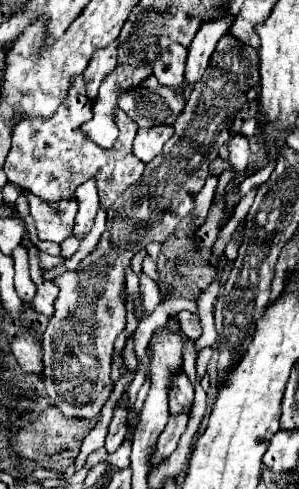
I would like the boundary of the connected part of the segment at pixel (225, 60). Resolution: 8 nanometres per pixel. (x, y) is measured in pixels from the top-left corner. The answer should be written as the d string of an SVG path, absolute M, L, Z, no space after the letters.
M228 34L218 40L206 72L194 84L182 114L174 122L174 136L164 144L162 154L146 164L142 178L108 208L108 224L96 250L78 268L54 278L60 294L42 336L44 386L64 418L96 418L108 400L114 340L126 326L126 268L130 268L134 254L150 242L164 244L178 222L192 214L196 194L202 190L220 146L230 138L230 128L246 102L246 92L260 82L258 68L256 48Z

